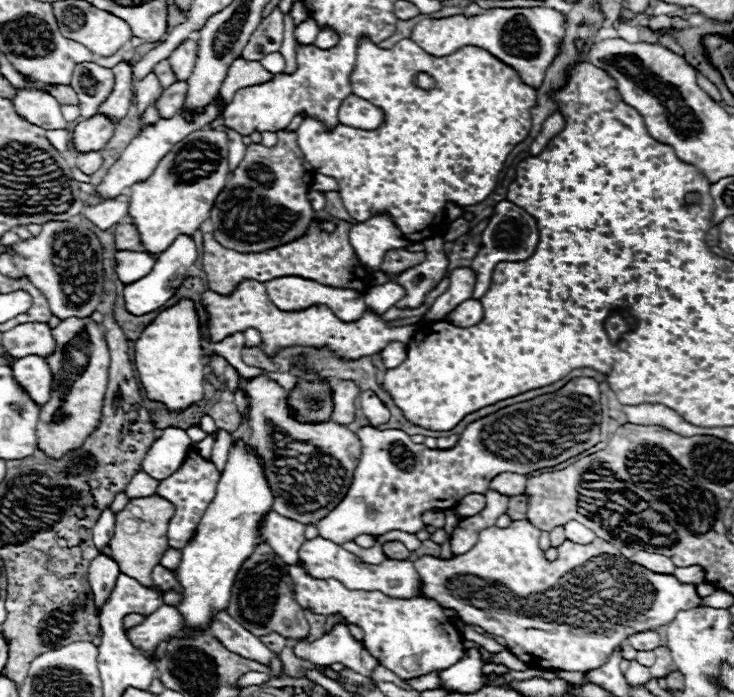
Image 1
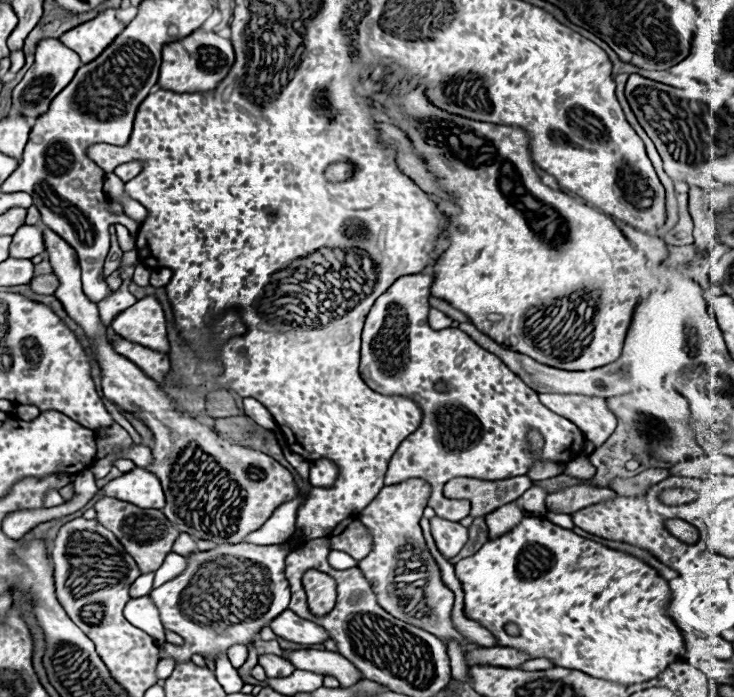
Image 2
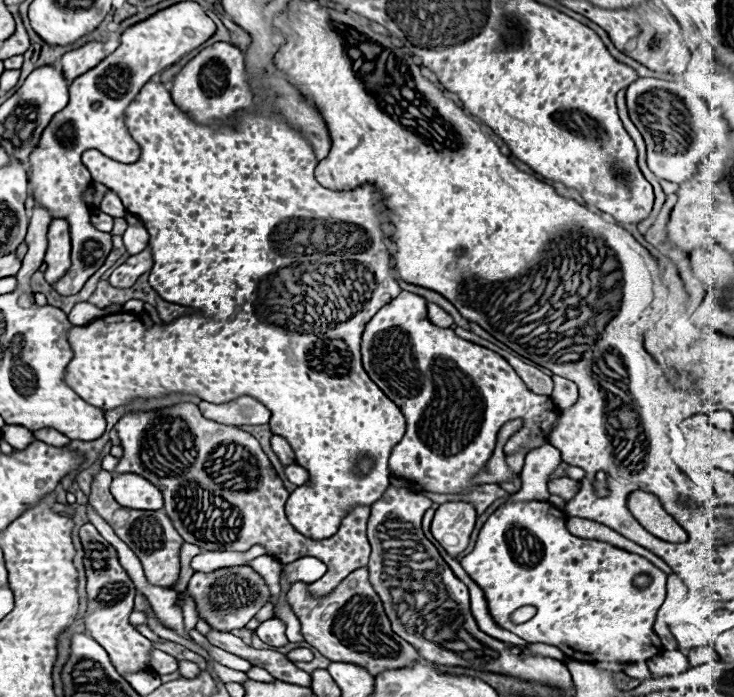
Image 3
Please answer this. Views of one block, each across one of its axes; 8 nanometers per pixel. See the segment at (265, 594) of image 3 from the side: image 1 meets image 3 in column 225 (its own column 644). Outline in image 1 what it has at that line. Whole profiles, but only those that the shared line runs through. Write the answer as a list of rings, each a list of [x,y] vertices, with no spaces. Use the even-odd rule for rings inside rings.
[[[516,520],[508,528],[496,528],[498,526],[482,530],[476,546],[468,550],[468,554],[452,556],[448,560],[434,556],[418,558],[414,562],[414,568],[422,580],[420,594],[424,598],[436,600],[442,608],[456,610],[458,618],[464,624],[474,624],[484,628],[488,634],[502,636],[506,640],[506,648],[530,668],[568,672],[600,668],[608,662],[612,650],[630,634],[664,626],[672,622],[672,618],[680,610],[700,606],[702,598],[698,596],[694,584],[682,584],[672,574],[654,574],[640,564],[624,558],[612,544],[604,540],[596,540],[592,544],[574,544],[570,540],[564,540],[564,544],[558,548],[558,558],[550,562],[538,546],[540,530],[536,530],[528,520]],[[566,574],[566,592],[552,592],[554,588],[562,588],[562,578]]]

